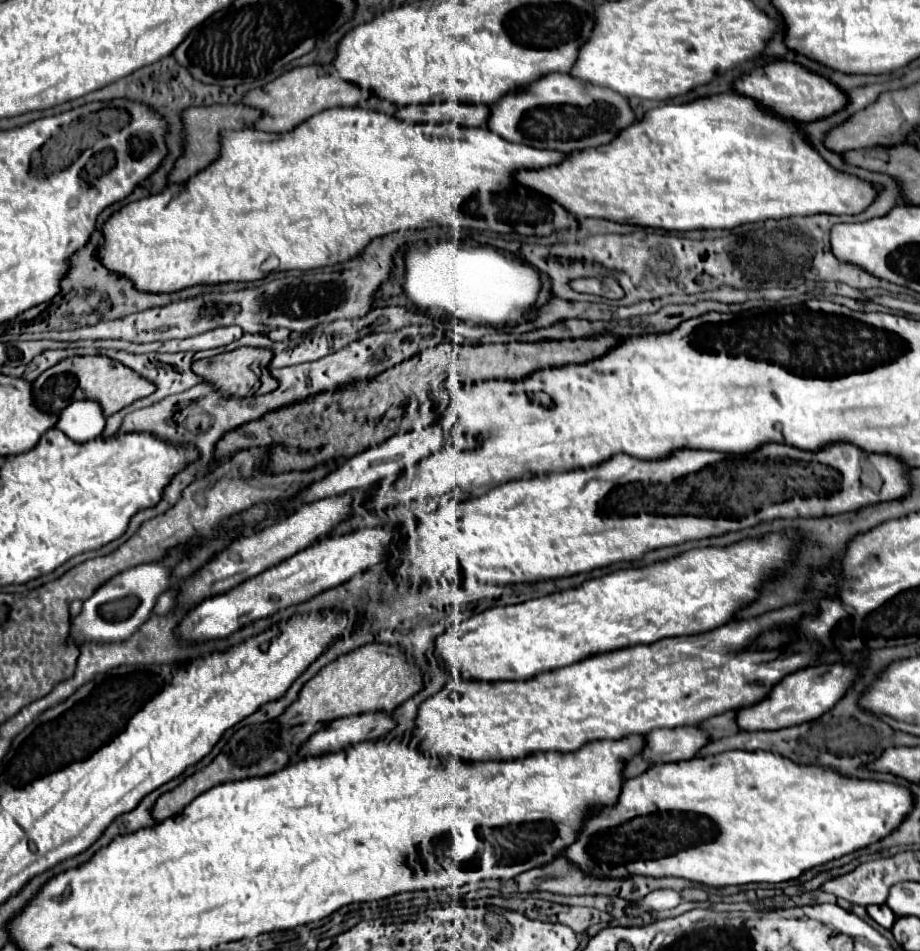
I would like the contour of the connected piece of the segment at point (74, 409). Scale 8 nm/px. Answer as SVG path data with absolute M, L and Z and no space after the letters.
M76 401L68 405L56 423L56 427L76 443L86 443L100 437L104 425L106 417L96 401Z

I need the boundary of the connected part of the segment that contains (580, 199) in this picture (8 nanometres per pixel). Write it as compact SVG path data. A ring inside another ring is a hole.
M720 93L684 105L648 109L642 119L618 135L614 145L570 153L562 165L518 173L518 181L530 185L536 193L546 193L546 197L552 197L552 201L558 201L558 205L576 217L598 217L664 231L732 229L744 223L814 213L856 215L864 211L878 193L876 185L826 165L802 139L794 123L772 117L762 111L754 99L736 93Z

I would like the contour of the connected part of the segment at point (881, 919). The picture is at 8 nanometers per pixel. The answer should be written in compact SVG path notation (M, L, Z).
M870 905L870 907L866 907L866 909L868 909L868 915L870 915L878 925L882 925L882 927L886 927L886 929L892 927L896 915L888 909L888 905Z

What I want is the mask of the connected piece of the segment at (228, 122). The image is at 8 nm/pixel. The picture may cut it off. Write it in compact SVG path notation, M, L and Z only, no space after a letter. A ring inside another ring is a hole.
M212 105L212 107L188 107L182 111L182 123L184 123L184 133L186 133L186 143L184 143L184 153L180 155L180 159L174 163L174 169L170 171L170 175L166 177L168 185L170 183L184 183L188 181L188 177L192 177L194 173L202 171L204 167L208 167L220 151L220 131L222 129L242 129L244 121L240 121L240 113L238 105Z

